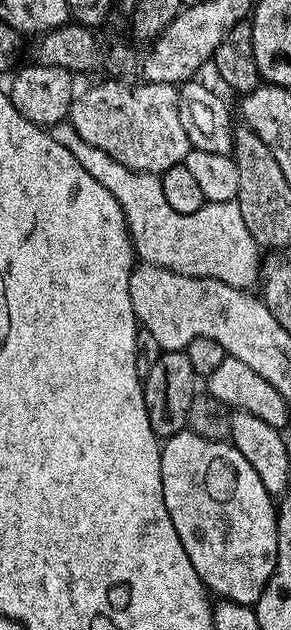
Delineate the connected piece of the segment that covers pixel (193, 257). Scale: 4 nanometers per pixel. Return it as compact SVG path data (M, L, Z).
M65 120L50 127L50 133L58 144L62 144L118 200L128 225L128 235L132 237L135 257L141 263L166 268L195 278L213 278L222 280L239 290L248 290L257 285L262 268L262 250L257 246L254 236L242 220L242 208L234 202L205 202L198 212L183 214L170 208L166 196L162 193L162 184L154 174L143 174L137 170L118 164L106 152L86 144L82 136Z

